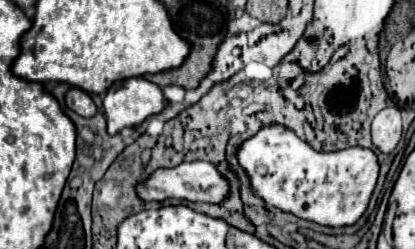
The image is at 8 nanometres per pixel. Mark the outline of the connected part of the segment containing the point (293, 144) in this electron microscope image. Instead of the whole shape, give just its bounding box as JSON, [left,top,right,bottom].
[237,125,379,227]

